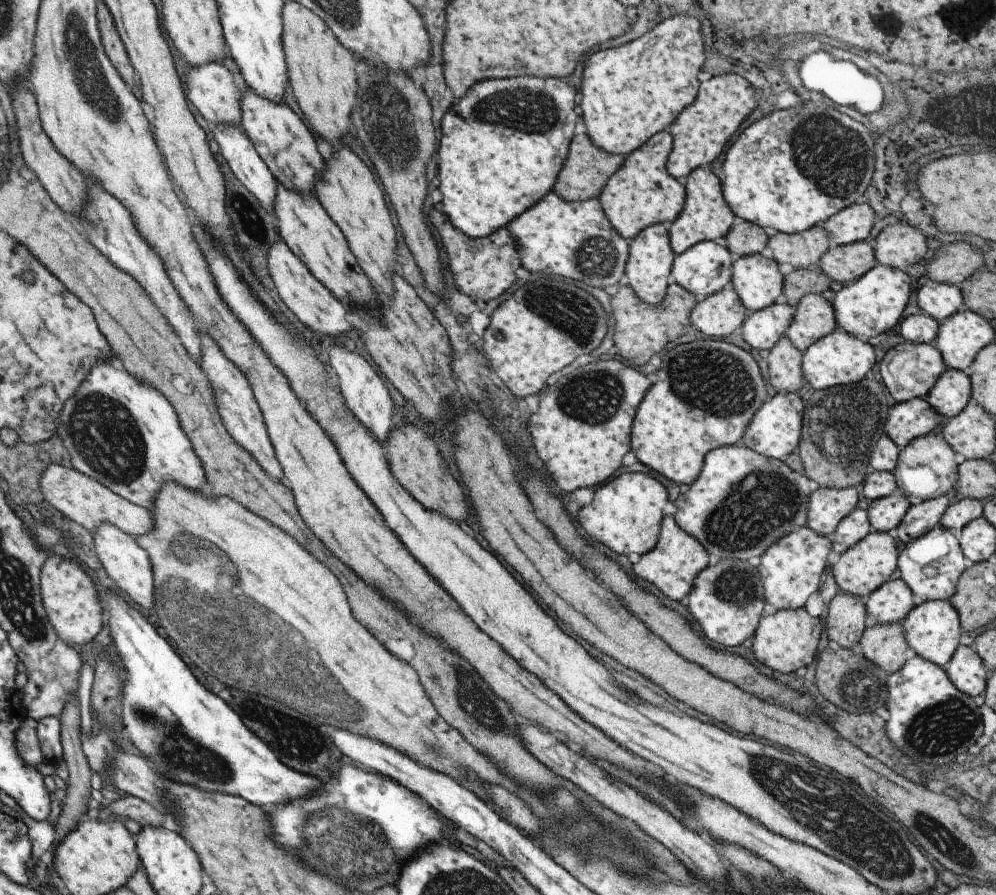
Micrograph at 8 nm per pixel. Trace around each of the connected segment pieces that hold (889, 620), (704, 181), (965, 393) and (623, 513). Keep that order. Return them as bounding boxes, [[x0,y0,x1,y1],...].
[[866,579,918,625],[668,167,738,255],[927,369,972,418],[578,474,669,555]]

